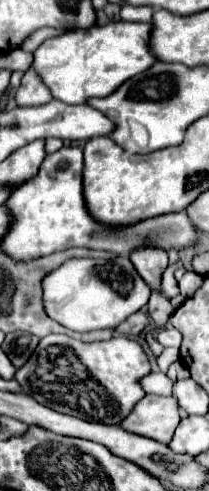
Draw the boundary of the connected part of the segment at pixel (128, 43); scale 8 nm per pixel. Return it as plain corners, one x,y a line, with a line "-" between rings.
123,20
85,30
67,30
59,36
47,38
33,52
33,64
29,70
35,70
41,82
51,90
53,98
65,104
85,104
87,98
109,96
119,84
147,70
155,62
147,52
149,30
151,24

